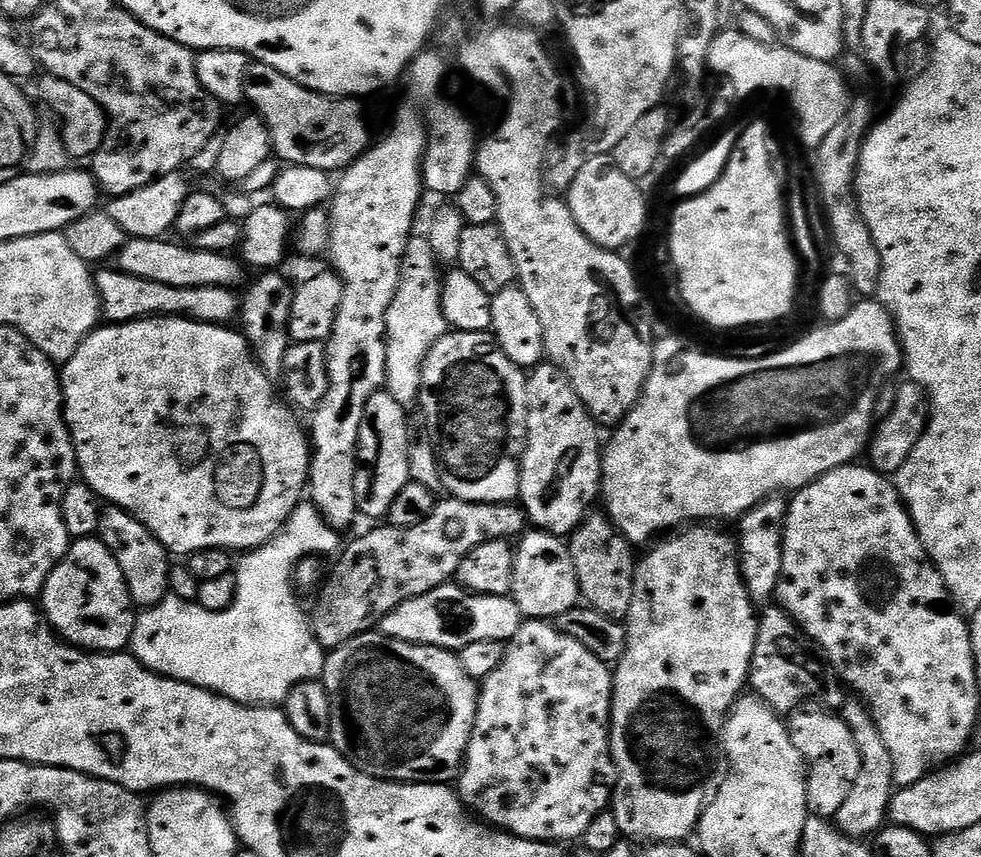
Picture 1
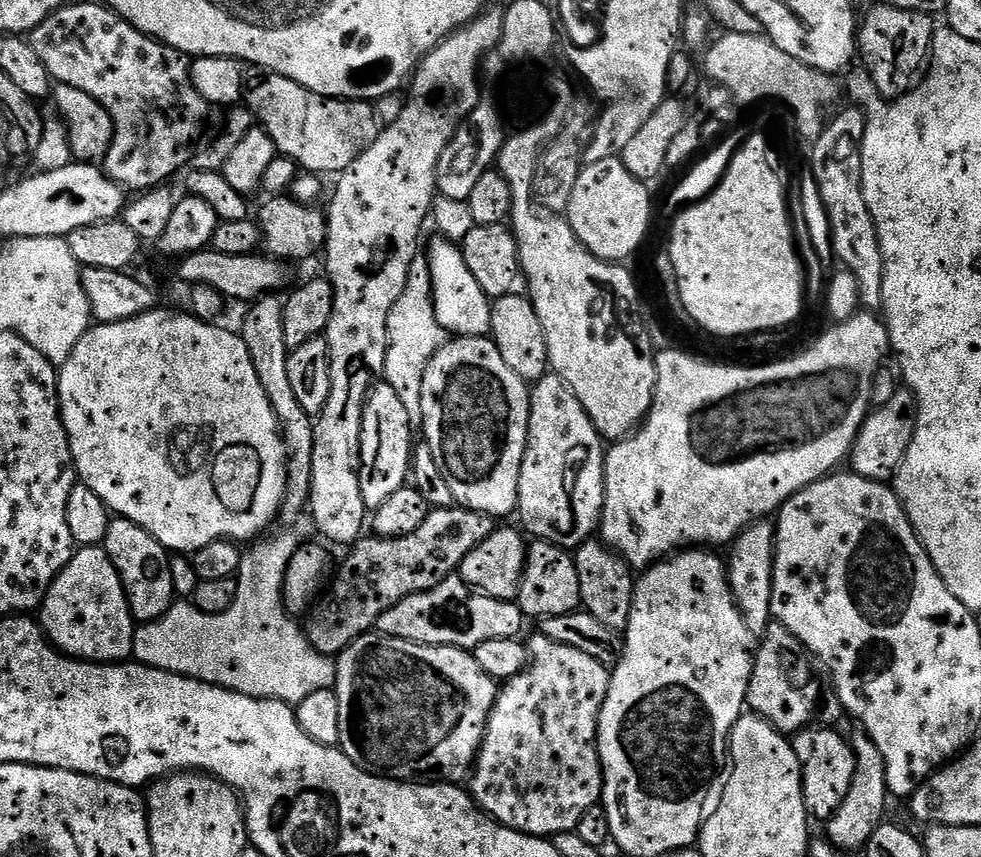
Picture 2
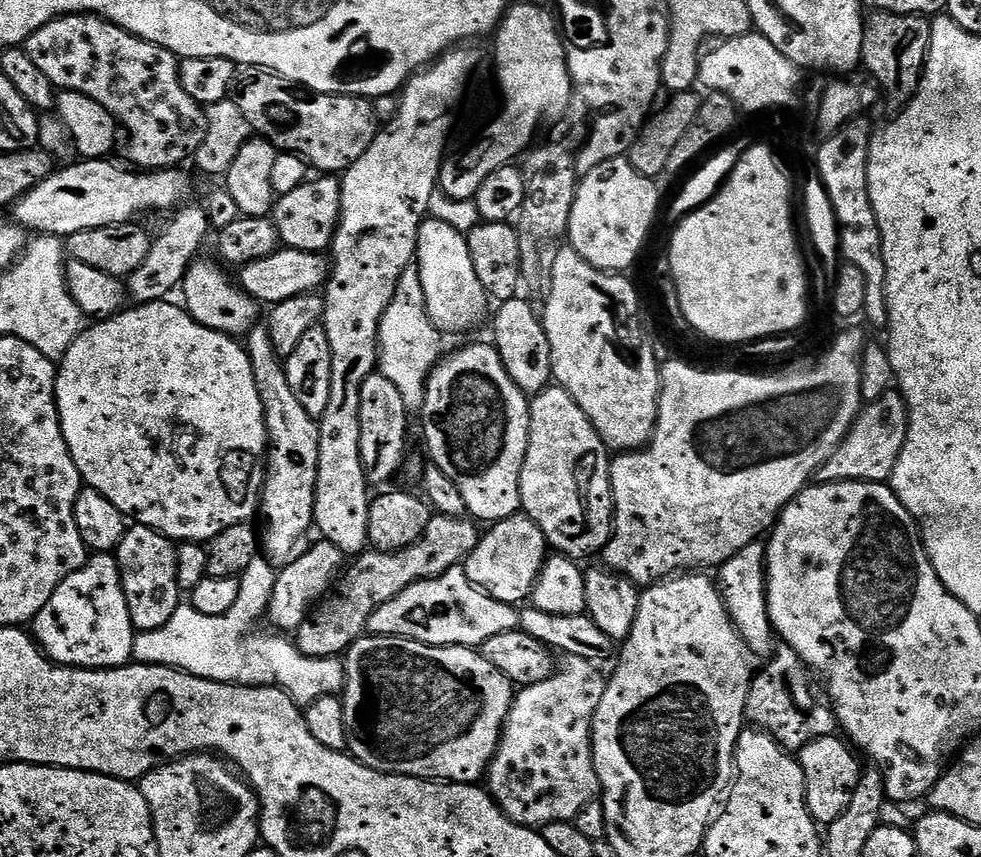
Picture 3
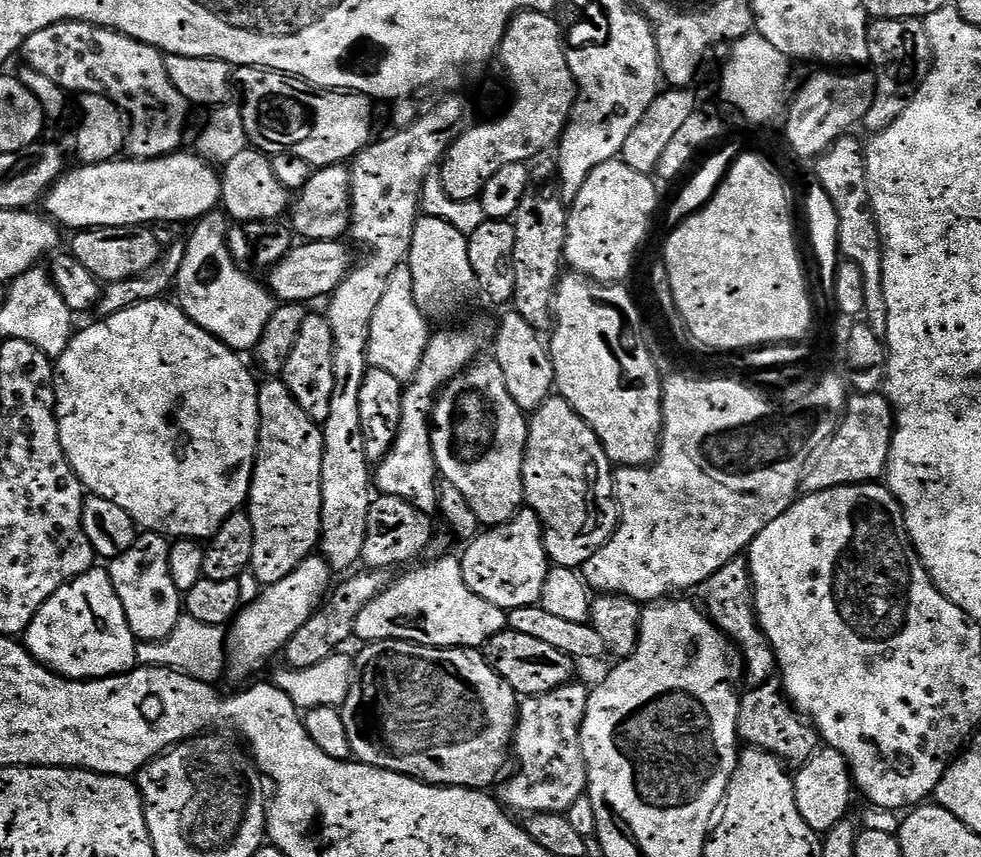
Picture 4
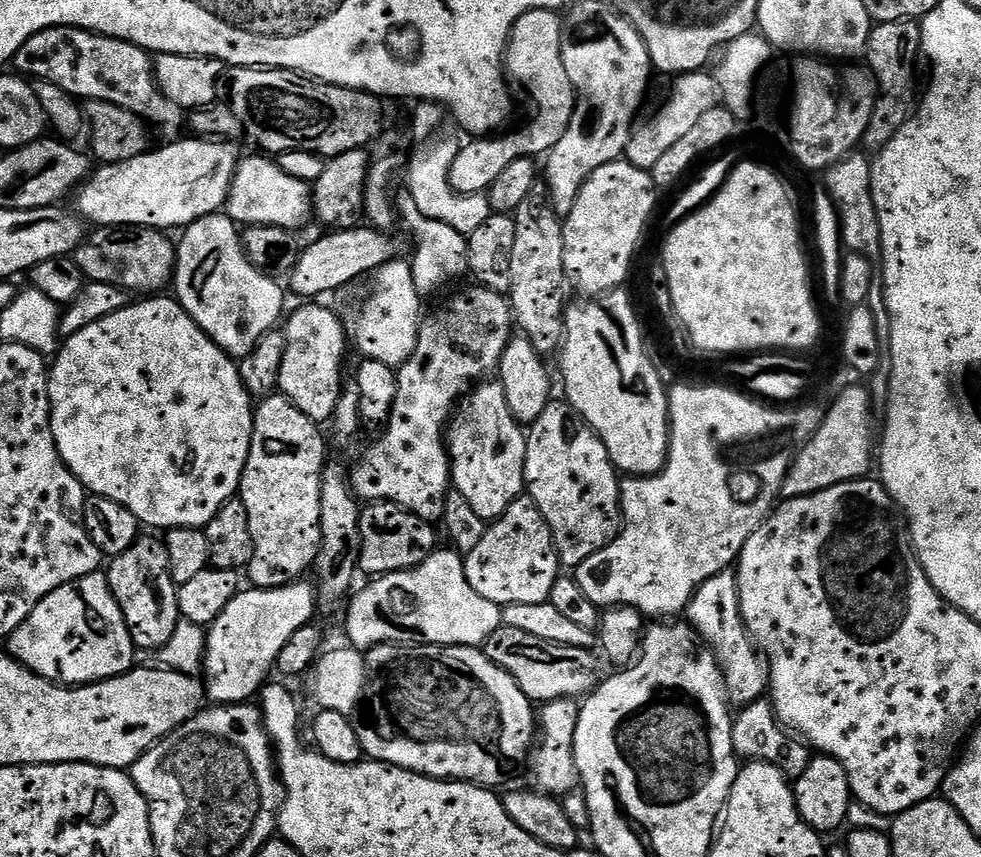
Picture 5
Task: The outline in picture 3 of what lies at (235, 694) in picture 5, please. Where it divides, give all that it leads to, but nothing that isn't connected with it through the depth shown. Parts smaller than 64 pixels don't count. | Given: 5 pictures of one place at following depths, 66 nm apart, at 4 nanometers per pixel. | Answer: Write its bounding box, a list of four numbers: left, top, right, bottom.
[267,540,344,632]

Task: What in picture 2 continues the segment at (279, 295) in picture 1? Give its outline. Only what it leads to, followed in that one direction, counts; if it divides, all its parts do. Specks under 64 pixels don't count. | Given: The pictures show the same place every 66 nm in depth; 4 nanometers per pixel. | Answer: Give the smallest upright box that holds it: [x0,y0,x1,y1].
[238,294,314,516]

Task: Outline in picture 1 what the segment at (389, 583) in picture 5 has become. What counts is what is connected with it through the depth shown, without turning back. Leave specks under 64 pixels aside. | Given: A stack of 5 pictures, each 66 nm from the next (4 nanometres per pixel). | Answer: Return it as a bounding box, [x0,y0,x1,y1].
[378,582,521,650]

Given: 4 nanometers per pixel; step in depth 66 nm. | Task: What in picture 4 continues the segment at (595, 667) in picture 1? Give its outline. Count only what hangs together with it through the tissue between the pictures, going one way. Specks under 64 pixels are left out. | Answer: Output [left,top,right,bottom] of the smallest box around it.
[498,682,589,814]

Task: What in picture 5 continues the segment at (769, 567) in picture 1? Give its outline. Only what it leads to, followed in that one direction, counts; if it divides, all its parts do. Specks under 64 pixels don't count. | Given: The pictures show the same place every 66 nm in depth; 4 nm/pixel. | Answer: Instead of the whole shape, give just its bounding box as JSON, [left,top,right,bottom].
[686,567,770,706]

